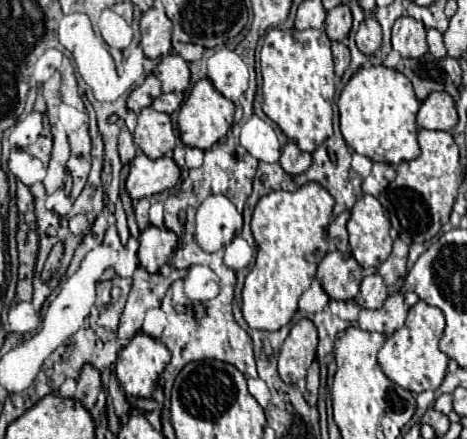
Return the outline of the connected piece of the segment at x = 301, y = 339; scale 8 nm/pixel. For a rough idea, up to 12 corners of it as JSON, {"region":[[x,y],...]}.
{"region":[[311,319],[291,329],[279,353],[285,385],[305,379],[317,351]]}

